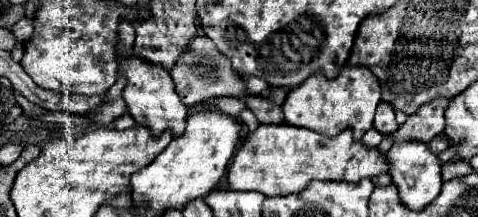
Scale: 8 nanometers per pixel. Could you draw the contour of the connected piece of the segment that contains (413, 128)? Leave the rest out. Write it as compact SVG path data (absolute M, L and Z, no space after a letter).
M433 99L419 107L395 133L395 141L423 141L429 143L445 129L445 109L451 99Z

